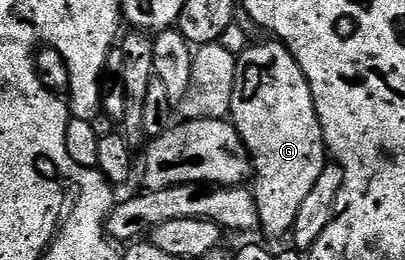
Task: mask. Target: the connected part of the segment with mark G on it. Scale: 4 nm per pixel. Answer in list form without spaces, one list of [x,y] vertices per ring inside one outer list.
[[[279,40],[260,42],[249,50],[239,51],[236,59],[236,79],[234,96],[230,100],[230,121],[235,126],[238,136],[244,141],[248,157],[252,160],[254,175],[254,193],[256,207],[260,217],[259,229],[265,230],[272,238],[291,235],[292,226],[296,223],[298,208],[302,208],[310,188],[318,182],[318,176],[326,169],[326,147],[322,124],[314,108],[314,96],[310,84],[294,56]]]

